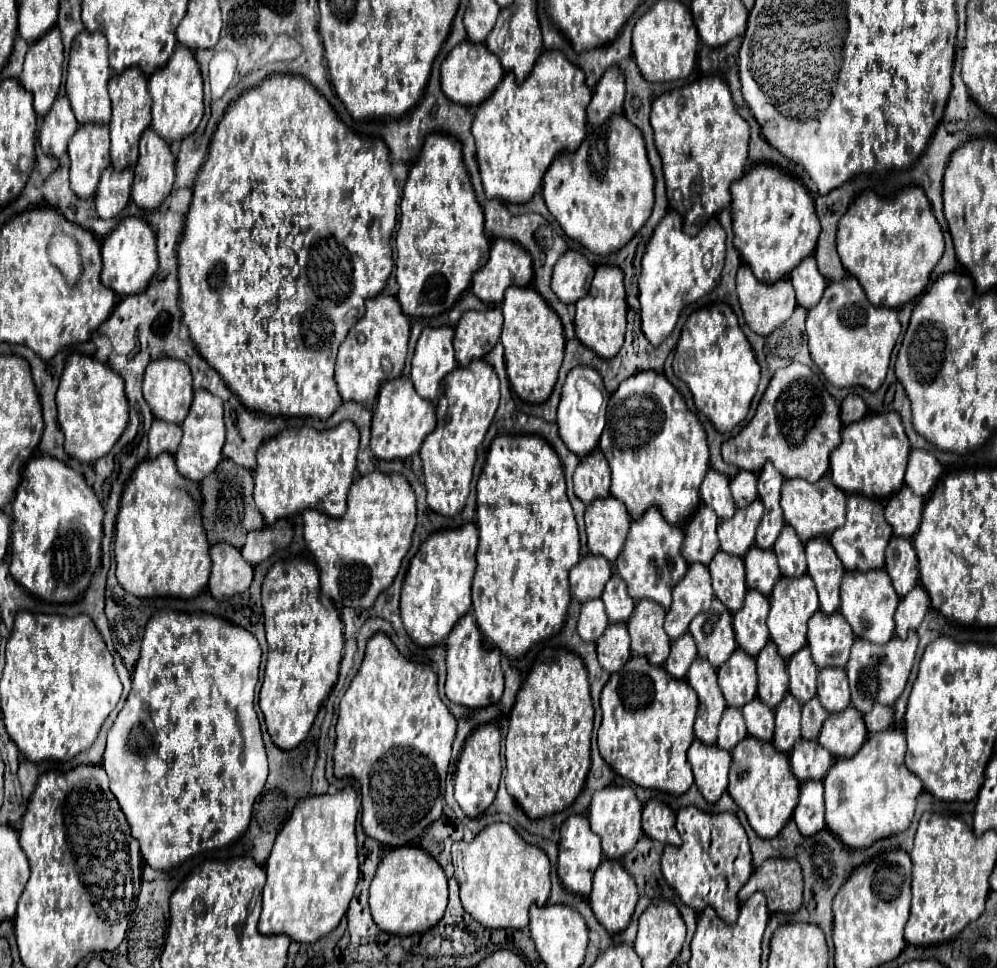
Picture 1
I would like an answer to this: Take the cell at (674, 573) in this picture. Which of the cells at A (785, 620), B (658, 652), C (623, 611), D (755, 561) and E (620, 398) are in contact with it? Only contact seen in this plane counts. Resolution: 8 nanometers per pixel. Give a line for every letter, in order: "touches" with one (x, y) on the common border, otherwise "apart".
A: apart
B: touches (653, 600)
C: touches (624, 584)
D: apart
E: touches (661, 515)

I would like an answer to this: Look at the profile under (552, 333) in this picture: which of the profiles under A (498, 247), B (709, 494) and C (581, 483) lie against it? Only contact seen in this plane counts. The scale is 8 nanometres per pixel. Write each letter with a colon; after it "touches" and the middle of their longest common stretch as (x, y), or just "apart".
A: touches (514, 286)
B: apart
C: apart

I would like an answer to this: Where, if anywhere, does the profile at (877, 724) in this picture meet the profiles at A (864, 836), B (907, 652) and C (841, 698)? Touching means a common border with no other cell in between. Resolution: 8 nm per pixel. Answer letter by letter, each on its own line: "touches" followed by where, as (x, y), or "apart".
A: touches (880, 731)
B: touches (880, 704)
C: apart

